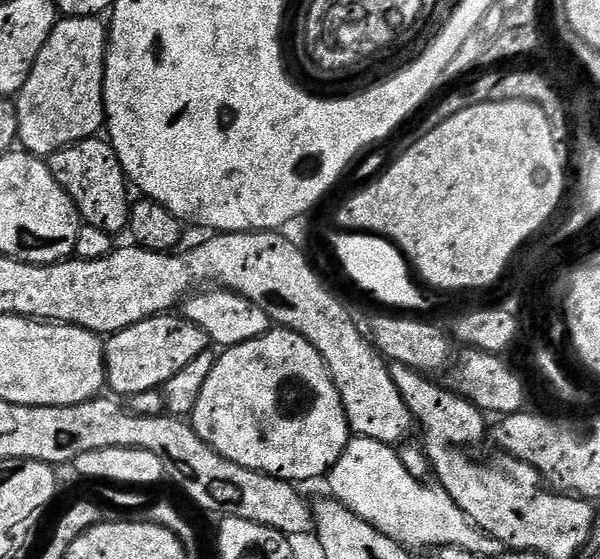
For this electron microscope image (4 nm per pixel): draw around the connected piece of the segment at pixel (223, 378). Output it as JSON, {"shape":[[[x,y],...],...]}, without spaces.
{"shape":[[[272,327],[267,330],[265,335],[253,339],[249,343],[224,348],[218,354],[213,371],[209,371],[209,379],[205,379],[205,387],[201,387],[201,395],[197,398],[197,407],[193,407],[189,424],[197,431],[197,435],[201,440],[209,443],[209,447],[213,447],[213,451],[217,451],[225,459],[229,459],[246,469],[252,469],[258,473],[268,473],[271,477],[280,477],[282,481],[292,483],[311,481],[314,477],[326,478],[330,474],[331,468],[337,463],[337,459],[341,459],[348,441],[353,436],[351,429],[347,425],[347,416],[345,415],[345,407],[341,403],[341,395],[321,359],[321,355],[304,337],[297,335],[292,329],[282,327]]]}

